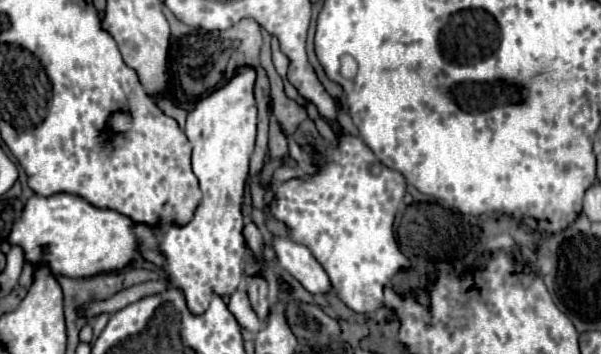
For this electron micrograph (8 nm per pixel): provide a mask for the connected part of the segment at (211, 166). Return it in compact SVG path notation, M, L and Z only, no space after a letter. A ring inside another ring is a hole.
M239 68L231 82L201 98L187 116L185 134L193 144L193 172L199 178L203 200L189 224L183 228L165 226L157 236L157 246L165 256L163 278L169 286L183 292L193 314L201 314L207 294L231 296L243 280L247 244L243 238L241 202L257 130L253 86L253 68Z

